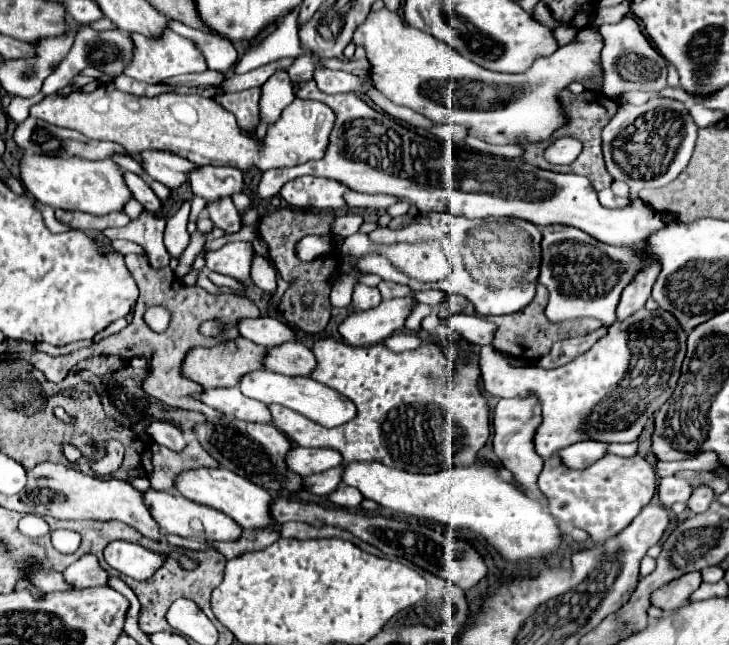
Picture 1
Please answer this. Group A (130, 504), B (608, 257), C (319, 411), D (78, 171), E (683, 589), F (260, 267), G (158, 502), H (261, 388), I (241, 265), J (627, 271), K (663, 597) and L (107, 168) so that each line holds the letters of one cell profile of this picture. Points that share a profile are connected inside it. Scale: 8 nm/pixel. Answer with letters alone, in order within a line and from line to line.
A
B J
C H
D L
E K
F
G
I

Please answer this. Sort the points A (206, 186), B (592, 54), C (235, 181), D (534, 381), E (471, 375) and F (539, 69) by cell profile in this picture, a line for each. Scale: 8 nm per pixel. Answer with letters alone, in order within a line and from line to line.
A C
B F
D
E

